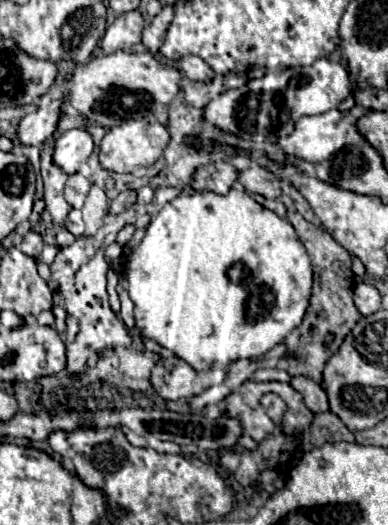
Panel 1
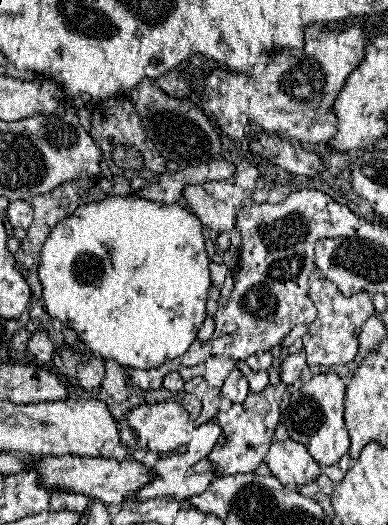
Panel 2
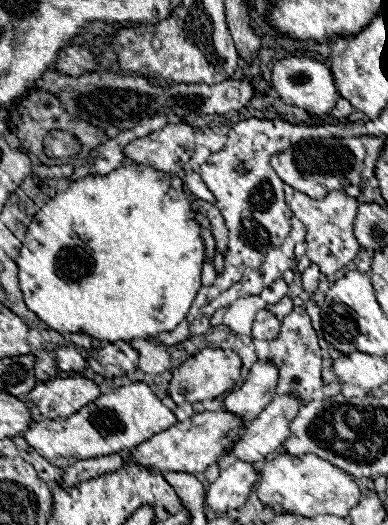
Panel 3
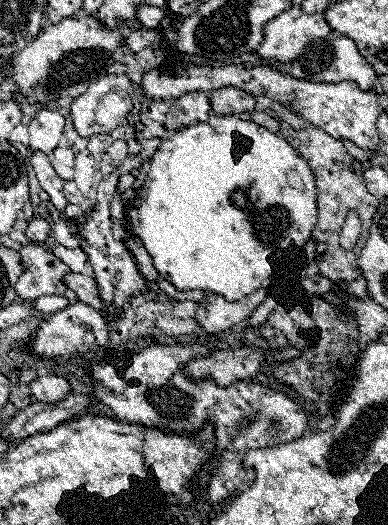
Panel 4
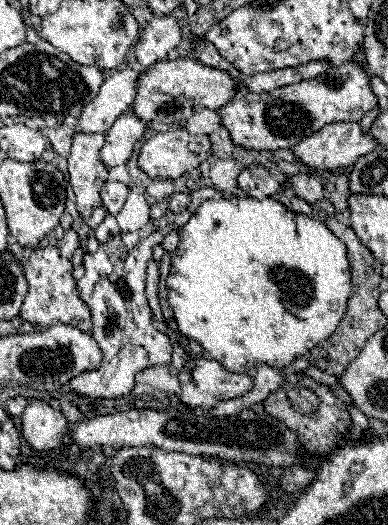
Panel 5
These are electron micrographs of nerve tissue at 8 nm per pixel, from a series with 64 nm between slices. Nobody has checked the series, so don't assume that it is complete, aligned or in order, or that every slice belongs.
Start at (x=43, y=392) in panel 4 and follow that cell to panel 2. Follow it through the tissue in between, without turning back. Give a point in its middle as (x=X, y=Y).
(x=387, y=179)

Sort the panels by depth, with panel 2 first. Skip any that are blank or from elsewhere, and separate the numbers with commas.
2, 3, 5, 1, 4

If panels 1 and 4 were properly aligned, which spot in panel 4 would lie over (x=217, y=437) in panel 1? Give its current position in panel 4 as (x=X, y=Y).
(x=272, y=358)

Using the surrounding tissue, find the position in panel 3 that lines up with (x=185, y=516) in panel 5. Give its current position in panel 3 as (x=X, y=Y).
(x=182, y=18)

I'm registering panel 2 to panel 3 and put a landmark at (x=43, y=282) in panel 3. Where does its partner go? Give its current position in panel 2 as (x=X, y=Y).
(x=63, y=266)

